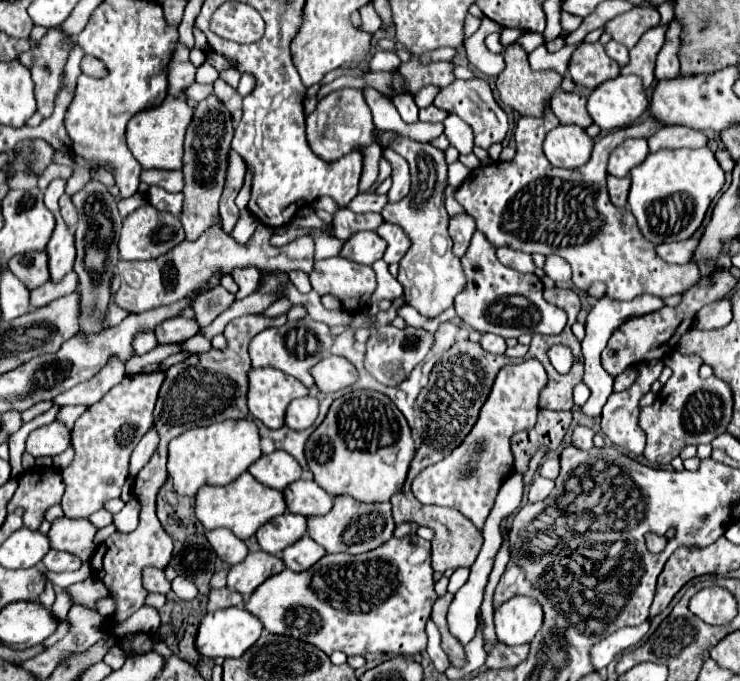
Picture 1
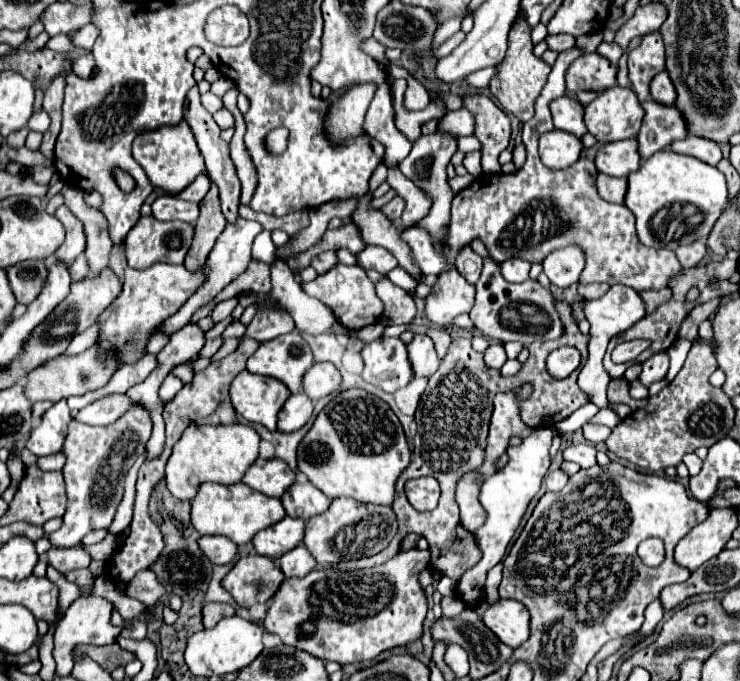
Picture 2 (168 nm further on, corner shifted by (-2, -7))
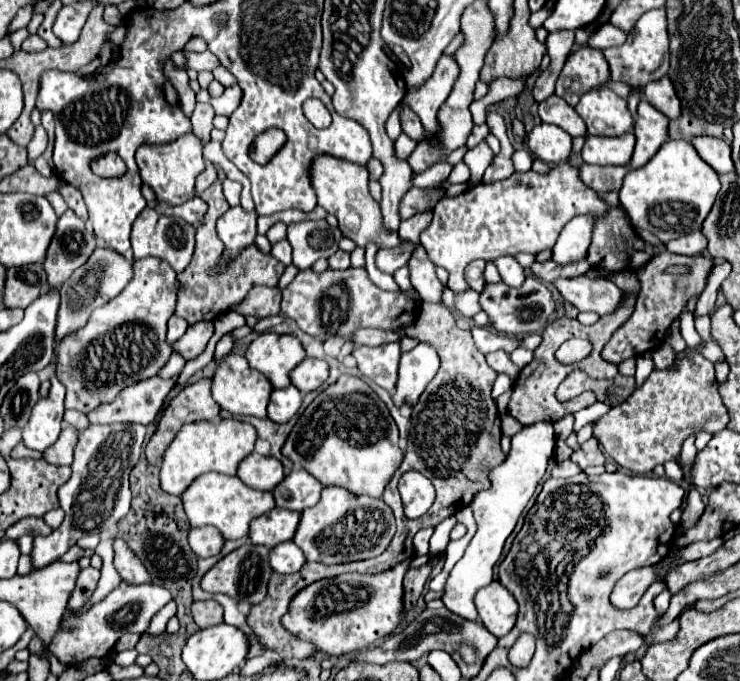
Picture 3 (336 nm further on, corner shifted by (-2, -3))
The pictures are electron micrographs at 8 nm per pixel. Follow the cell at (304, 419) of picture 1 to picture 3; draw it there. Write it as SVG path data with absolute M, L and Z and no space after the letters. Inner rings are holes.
M294 385L284 389L274 389L268 403L268 417L276 423L286 423L296 415L300 405L302 405L302 395Z

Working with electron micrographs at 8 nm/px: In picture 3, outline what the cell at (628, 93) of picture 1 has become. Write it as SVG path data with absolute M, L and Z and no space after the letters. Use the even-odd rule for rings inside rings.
M606 87L584 93L574 109L584 119L590 135L616 137L628 133L634 125L626 101Z

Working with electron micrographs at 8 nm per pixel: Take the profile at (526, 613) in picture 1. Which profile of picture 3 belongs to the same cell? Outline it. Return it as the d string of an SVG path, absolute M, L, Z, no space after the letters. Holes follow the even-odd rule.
M492 581L488 587L480 589L476 593L474 603L476 603L476 611L482 625L494 637L502 637L514 627L518 603L512 597L512 593L498 581Z

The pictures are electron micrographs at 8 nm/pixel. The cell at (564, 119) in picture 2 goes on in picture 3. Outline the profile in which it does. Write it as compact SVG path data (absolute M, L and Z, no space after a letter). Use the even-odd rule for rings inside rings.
M556 95L544 99L538 105L538 117L542 119L542 123L558 125L560 129L564 129L572 137L586 135L586 125L580 119L580 115L574 111L574 107L570 107L564 99L558 99Z

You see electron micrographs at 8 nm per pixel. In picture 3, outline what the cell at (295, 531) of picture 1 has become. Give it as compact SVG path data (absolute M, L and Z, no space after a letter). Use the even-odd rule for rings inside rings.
M274 507L272 511L252 519L248 537L256 545L264 545L264 547L272 549L278 543L292 539L292 535L296 533L296 527L298 527L298 519L300 519L298 513Z

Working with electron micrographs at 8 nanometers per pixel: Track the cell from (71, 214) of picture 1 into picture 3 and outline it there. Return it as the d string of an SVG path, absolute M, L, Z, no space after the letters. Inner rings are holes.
M64 211L64 215L58 219L56 235L52 237L52 243L44 259L48 287L60 289L60 285L88 261L94 249L94 233L86 229L86 223L78 219L74 211Z

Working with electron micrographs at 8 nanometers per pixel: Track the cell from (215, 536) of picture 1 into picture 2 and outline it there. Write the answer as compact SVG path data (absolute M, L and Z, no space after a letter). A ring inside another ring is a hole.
M200 537L200 549L214 565L232 563L238 555L238 545L232 543L228 537Z

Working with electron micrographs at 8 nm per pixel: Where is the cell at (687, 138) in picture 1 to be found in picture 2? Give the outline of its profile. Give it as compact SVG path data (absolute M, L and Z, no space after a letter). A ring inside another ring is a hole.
M694 135L680 139L680 141L674 141L670 145L670 149L676 153L682 153L682 155L696 157L708 165L716 165L722 159L722 151L720 151L718 143L704 139L704 137L694 137Z

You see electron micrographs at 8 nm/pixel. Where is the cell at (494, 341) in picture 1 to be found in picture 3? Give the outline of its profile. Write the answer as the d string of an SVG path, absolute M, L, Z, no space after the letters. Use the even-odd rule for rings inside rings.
M504 351L488 353L488 355L486 355L486 361L490 363L490 367L492 367L496 373L506 373L512 381L514 381L514 379L518 379L520 369L510 361L510 357L508 357Z

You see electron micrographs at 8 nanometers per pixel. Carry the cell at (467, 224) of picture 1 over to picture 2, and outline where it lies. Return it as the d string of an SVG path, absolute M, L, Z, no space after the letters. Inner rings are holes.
M462 247L462 251L456 255L456 269L466 277L468 283L476 283L482 271L482 257L472 251L472 247Z

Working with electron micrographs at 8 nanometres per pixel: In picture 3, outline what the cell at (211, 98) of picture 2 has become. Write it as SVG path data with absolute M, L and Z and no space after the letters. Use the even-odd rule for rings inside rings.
M232 85L226 87L220 97L212 99L212 107L216 115L230 115L240 105L240 99L242 99L242 90L238 85Z

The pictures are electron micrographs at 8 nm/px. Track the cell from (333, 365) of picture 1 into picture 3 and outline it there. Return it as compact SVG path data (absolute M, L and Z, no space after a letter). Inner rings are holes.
M306 357L292 369L290 379L292 379L292 385L298 387L302 393L310 393L328 379L328 363L322 359Z

